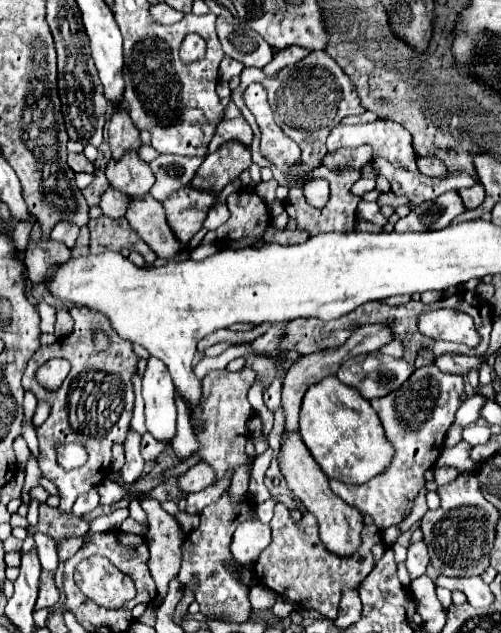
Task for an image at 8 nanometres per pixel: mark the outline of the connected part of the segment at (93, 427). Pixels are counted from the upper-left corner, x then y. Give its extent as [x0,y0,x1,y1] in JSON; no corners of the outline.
[22,307,138,511]

